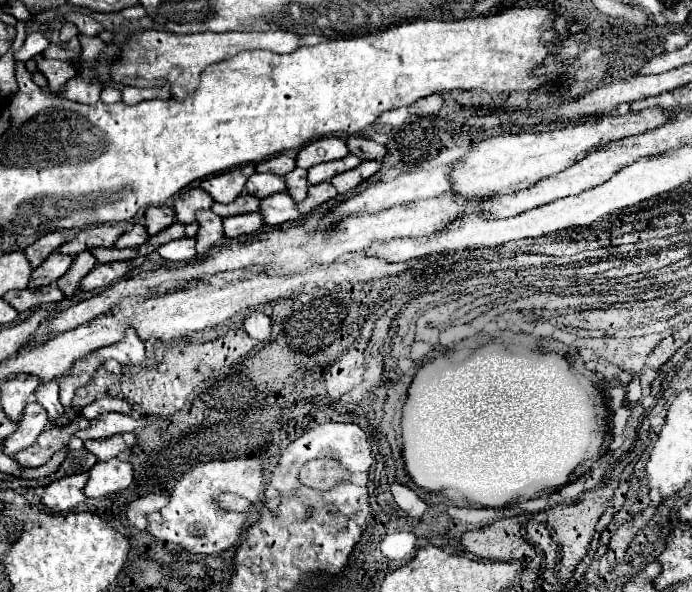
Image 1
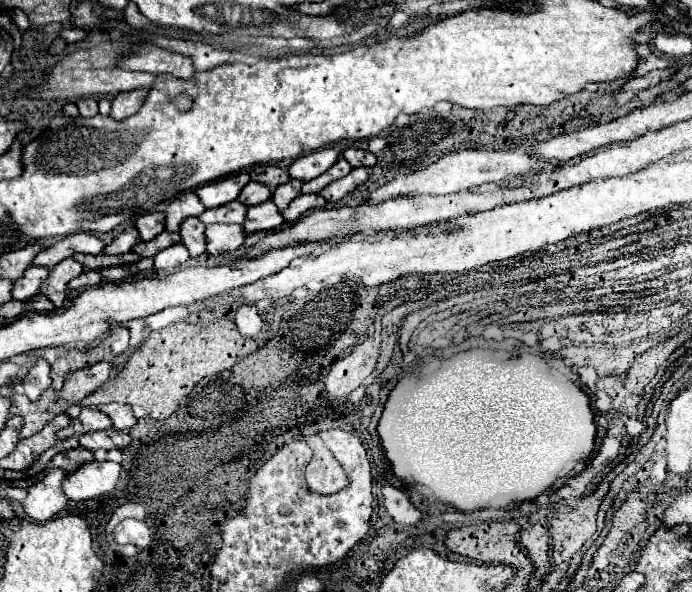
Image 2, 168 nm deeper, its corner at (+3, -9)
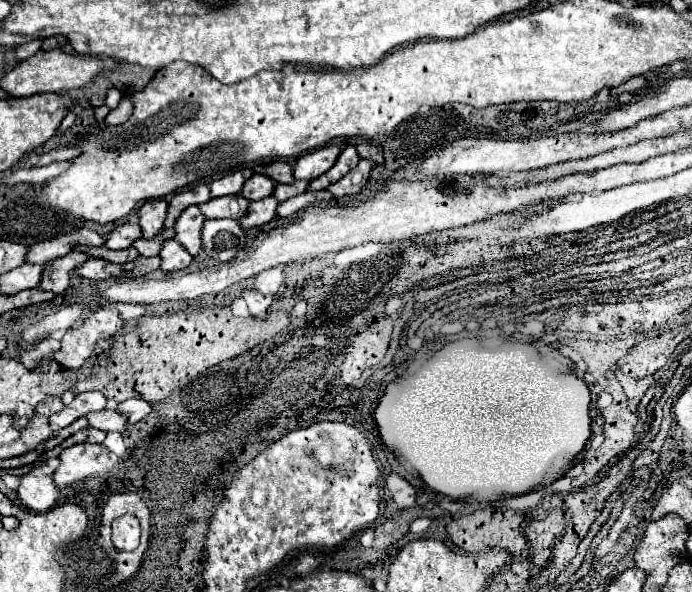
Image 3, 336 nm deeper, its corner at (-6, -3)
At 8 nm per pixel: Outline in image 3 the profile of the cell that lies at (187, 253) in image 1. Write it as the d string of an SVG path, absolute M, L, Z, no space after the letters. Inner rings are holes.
M168 239L162 243L160 259L162 259L162 265L160 265L162 271L178 271L178 269L188 267L192 261L192 257L186 253L186 249L180 243L176 243L174 239Z

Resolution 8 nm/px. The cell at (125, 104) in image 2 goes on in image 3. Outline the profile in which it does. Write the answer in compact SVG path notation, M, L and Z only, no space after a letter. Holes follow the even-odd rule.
M124 97L124 99L120 101L120 105L106 115L104 123L106 123L106 125L122 125L122 123L128 121L130 113L132 113L132 103L130 103L128 97Z

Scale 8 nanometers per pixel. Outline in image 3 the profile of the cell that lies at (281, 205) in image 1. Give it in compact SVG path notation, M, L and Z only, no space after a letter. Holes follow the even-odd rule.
M270 195L264 197L260 201L252 201L248 207L248 213L244 219L240 219L240 227L242 229L250 229L250 227L258 227L258 225L266 225L276 217L276 207L278 201Z

